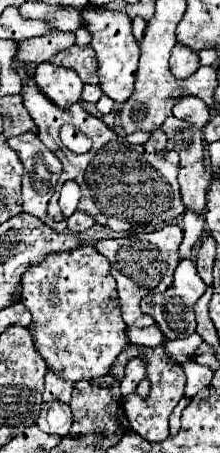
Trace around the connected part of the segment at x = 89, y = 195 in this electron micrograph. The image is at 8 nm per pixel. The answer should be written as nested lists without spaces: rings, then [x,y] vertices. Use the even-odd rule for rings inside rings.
[[[26,65],[18,69],[18,75],[24,81],[24,87],[22,87],[24,107],[28,109],[30,117],[34,119],[34,123],[38,127],[40,141],[64,165],[58,185],[64,185],[68,179],[72,179],[82,189],[82,199],[80,199],[76,211],[82,211],[82,213],[94,217],[96,223],[110,227],[112,231],[154,231],[184,213],[186,207],[182,203],[180,187],[178,187],[178,179],[176,179],[178,177],[178,153],[176,151],[164,153],[166,141],[168,141],[164,131],[160,131],[160,129],[152,131],[150,139],[144,145],[128,145],[126,141],[122,141],[122,137],[118,137],[112,129],[108,129],[100,119],[86,113],[80,103],[74,103],[72,109],[68,109],[68,111],[58,109],[56,105],[50,105],[50,101],[46,101],[46,97],[42,97],[42,93],[38,93],[34,79],[26,75]],[[64,123],[70,123],[78,131],[88,135],[92,139],[94,147],[84,155],[72,153],[68,147],[64,147],[58,137],[58,131]],[[120,143],[124,143],[124,147],[128,147],[126,155],[130,155],[130,157],[126,157],[126,163],[120,161],[120,159],[124,159],[124,153],[120,149],[114,149],[114,147],[120,147]]]

